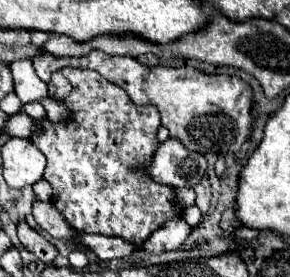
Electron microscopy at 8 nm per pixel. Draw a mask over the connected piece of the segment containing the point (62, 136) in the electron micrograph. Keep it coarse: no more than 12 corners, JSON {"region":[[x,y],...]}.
{"region":[[62,68],[36,120],[52,204],[142,250],[182,214],[146,172],[158,108]]}

